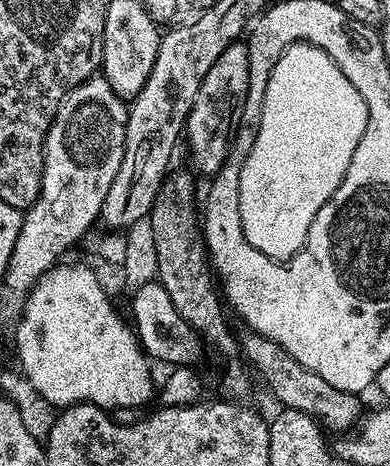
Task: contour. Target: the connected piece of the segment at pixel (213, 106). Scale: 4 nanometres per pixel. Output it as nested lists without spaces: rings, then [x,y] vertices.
[[[236,42],[230,44],[224,50],[221,58],[217,58],[217,62],[213,62],[213,66],[209,66],[209,74],[205,74],[205,78],[197,90],[195,104],[191,107],[191,113],[187,119],[185,148],[187,144],[187,152],[191,155],[192,166],[190,165],[190,167],[200,177],[203,175],[204,178],[210,178],[215,175],[217,170],[221,170],[221,166],[231,149],[231,140],[235,138],[235,131],[239,125],[239,119],[243,114],[245,94],[249,94],[249,54],[247,53],[246,43]]]

